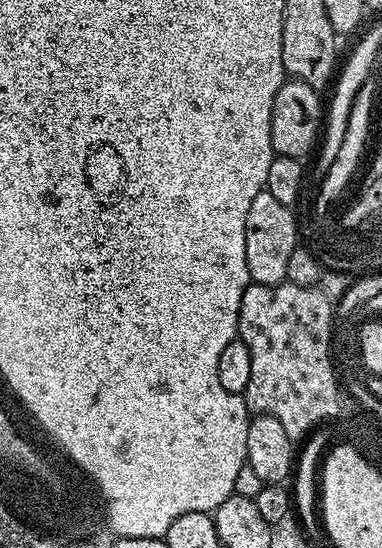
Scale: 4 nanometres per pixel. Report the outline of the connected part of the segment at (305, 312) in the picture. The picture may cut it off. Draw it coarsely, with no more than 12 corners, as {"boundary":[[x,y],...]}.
{"boundary":[[249,283],[249,413],[304,438],[336,410],[316,286]]}

